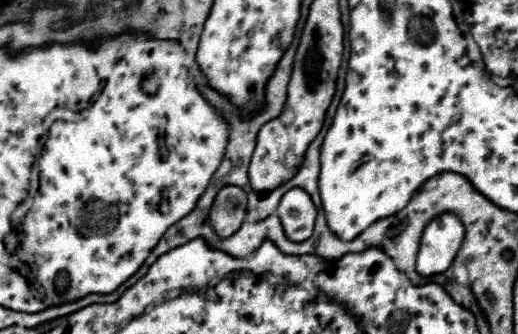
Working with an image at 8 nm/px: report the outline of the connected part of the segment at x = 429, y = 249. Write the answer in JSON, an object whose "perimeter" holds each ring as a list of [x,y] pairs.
{"perimeter":[[[453,213],[431,219],[423,231],[417,255],[417,273],[423,277],[447,271],[465,237],[463,223]]]}

